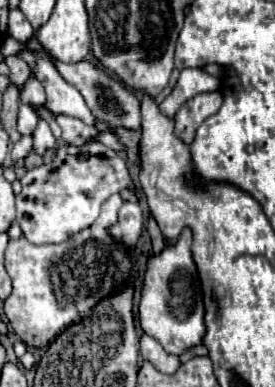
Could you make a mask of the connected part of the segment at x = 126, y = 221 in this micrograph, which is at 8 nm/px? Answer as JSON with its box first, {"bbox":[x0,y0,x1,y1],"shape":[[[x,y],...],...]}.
{"bbox":[111,202,143,246],"shape":[[[125,202],[119,208],[119,222],[111,228],[113,236],[121,238],[127,246],[135,246],[137,238],[141,234],[141,226],[143,226],[143,210],[137,202]]]}

